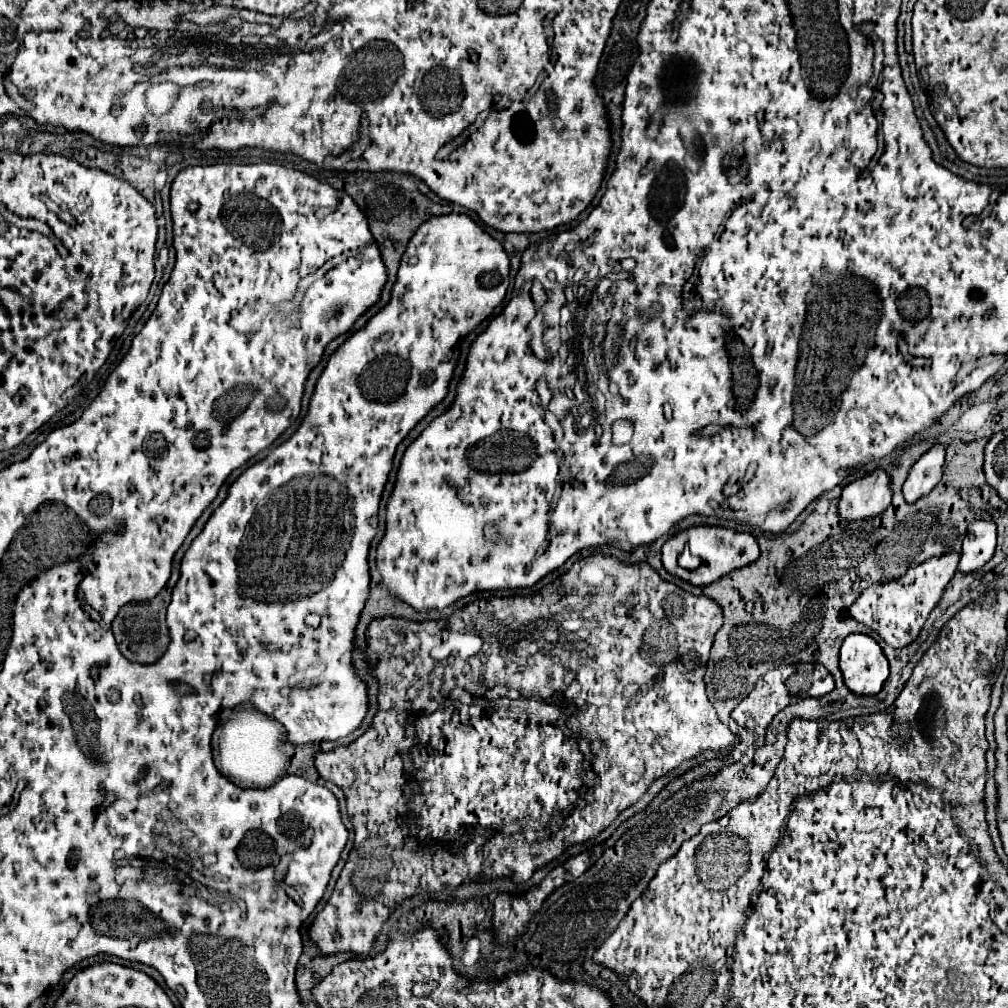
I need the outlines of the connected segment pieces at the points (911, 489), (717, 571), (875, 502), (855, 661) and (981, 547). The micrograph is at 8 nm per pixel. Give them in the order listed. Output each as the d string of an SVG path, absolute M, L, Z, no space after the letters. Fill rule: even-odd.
M936 444L926 454L922 454L922 458L912 466L902 488L906 502L916 502L940 482L944 456L946 456L946 448L942 444Z
M692 526L692 528L686 528L682 532L676 532L672 538L668 538L666 544L662 546L662 564L664 564L664 568L674 576L678 576L678 578L682 578L686 582L692 582L694 586L708 586L714 580L726 576L728 572L732 572L736 568L742 568L746 564L752 564L758 556L760 556L758 542L756 542L756 538L752 534L736 532L736 530L730 530L730 528L720 528L720 526ZM686 542L690 546L690 552L704 560L704 564L694 572L680 568L678 562L676 562L682 546Z
M876 468L864 478L854 480L842 490L838 508L842 520L864 520L868 516L878 516L892 502L890 474Z
M848 634L840 648L840 670L854 694L878 694L888 678L888 660L868 634Z
M990 520L970 522L966 538L962 542L962 558L958 568L962 572L974 572L982 568L996 548L996 524Z

